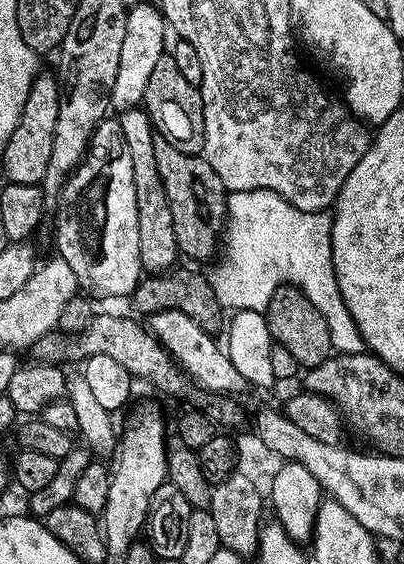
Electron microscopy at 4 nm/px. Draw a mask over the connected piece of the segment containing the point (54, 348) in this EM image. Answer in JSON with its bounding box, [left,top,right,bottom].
[32,314,198,399]

